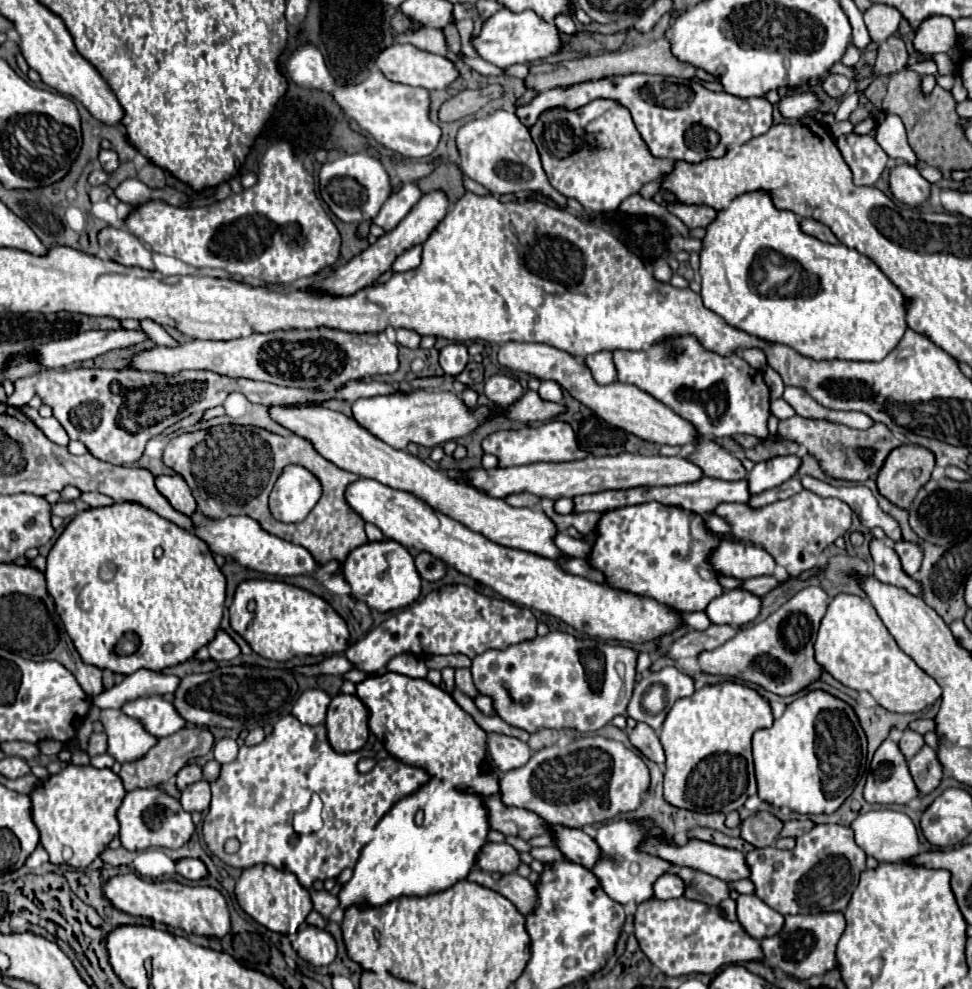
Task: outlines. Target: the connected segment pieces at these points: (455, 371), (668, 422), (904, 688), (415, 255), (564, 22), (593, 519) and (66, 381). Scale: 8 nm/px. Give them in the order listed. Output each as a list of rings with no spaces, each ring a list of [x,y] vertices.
[[[454,342],[454,344],[448,344],[446,348],[440,350],[440,366],[446,376],[458,376],[466,368],[468,360],[470,358],[468,358],[466,344]]]
[[[506,342],[498,350],[498,362],[510,370],[532,374],[540,380],[554,380],[558,382],[572,398],[594,410],[602,420],[608,424],[622,428],[642,440],[654,442],[654,444],[696,444],[700,434],[694,430],[694,426],[686,420],[682,420],[678,414],[674,414],[666,404],[658,402],[650,394],[642,392],[640,388],[632,384],[612,382],[612,384],[598,384],[590,372],[590,368],[580,362],[576,356],[562,352],[548,344],[522,344],[522,342]]]
[[[838,594],[832,598],[816,638],[816,660],[838,682],[852,690],[866,690],[890,712],[920,712],[934,704],[942,690],[918,664],[894,642],[876,610],[860,596]]]
[[[414,246],[410,250],[406,250],[402,256],[396,258],[392,270],[396,272],[406,272],[406,270],[412,270],[420,264],[420,254],[422,254],[422,246]]]
[[[558,16],[554,20],[554,24],[556,24],[556,28],[558,28],[558,32],[562,36],[576,36],[576,26],[574,26],[574,22],[572,22],[570,16]]]
[[[542,498],[540,501],[543,511],[549,518],[552,516],[552,520],[558,524],[558,528],[560,528],[560,530],[566,530],[566,528],[574,526],[574,528],[576,528],[580,534],[588,536],[588,534],[594,534],[594,530],[596,530],[596,524],[598,524],[598,518],[602,518],[602,514],[594,514],[594,512],[584,512],[584,514],[570,514],[570,516],[560,516],[560,514],[556,514],[556,511],[554,510],[554,501],[549,502],[549,505],[542,505],[543,499],[546,498]]]
[[[76,368],[76,370],[42,370],[40,374],[26,376],[14,382],[14,394],[8,398],[8,404],[14,408],[20,408],[30,402],[34,394],[38,394],[44,404],[48,404],[54,410],[54,416],[60,420],[64,430],[68,432],[70,440],[80,440],[88,446],[90,454],[96,458],[110,462],[110,464],[134,464],[142,452],[144,446],[150,438],[158,436],[164,432],[168,426],[176,424],[178,420],[194,414],[194,412],[204,412],[208,408],[220,406],[228,394],[240,392],[244,394],[250,402],[256,404],[296,404],[296,402],[312,402],[312,400],[328,400],[328,398],[340,398],[346,402],[356,402],[358,398],[372,398],[372,396],[382,396],[382,394],[394,394],[394,392],[404,392],[408,394],[410,388],[404,388],[400,384],[384,384],[384,382],[350,382],[340,390],[324,392],[324,390],[302,390],[302,388],[284,388],[284,386],[274,386],[270,382],[256,382],[256,380],[244,380],[244,378],[226,378],[214,372],[206,370],[182,370],[178,374],[166,376],[166,374],[156,374],[156,372],[140,372],[140,370],[86,370],[86,368]]]

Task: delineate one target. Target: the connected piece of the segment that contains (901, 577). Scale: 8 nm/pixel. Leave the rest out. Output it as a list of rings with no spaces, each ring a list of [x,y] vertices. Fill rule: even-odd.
[[[872,538],[870,540],[870,554],[874,560],[874,576],[884,582],[884,584],[894,584],[898,588],[904,588],[910,594],[920,594],[920,584],[906,576],[902,566],[900,566],[900,558],[898,554],[886,546],[882,540]]]

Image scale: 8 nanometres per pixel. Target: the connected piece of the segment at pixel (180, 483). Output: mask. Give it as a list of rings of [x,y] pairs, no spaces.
[[[156,476],[156,488],[158,492],[174,506],[174,510],[190,516],[196,510],[196,502],[192,498],[192,492],[188,490],[186,482],[180,476]]]

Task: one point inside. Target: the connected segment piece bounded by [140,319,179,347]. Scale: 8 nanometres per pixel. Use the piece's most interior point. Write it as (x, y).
(156, 332)

